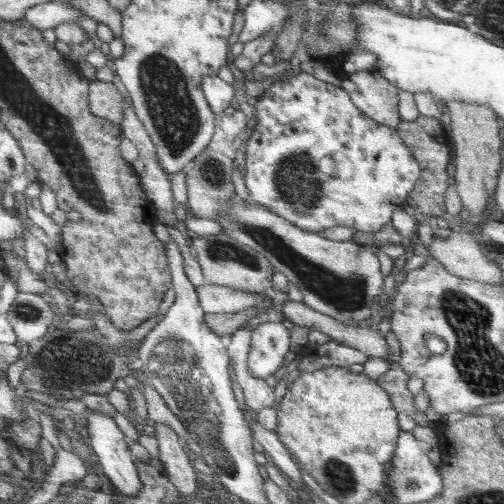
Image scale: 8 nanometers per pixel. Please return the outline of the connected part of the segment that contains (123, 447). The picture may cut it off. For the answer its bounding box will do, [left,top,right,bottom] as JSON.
[84,413,141,500]

